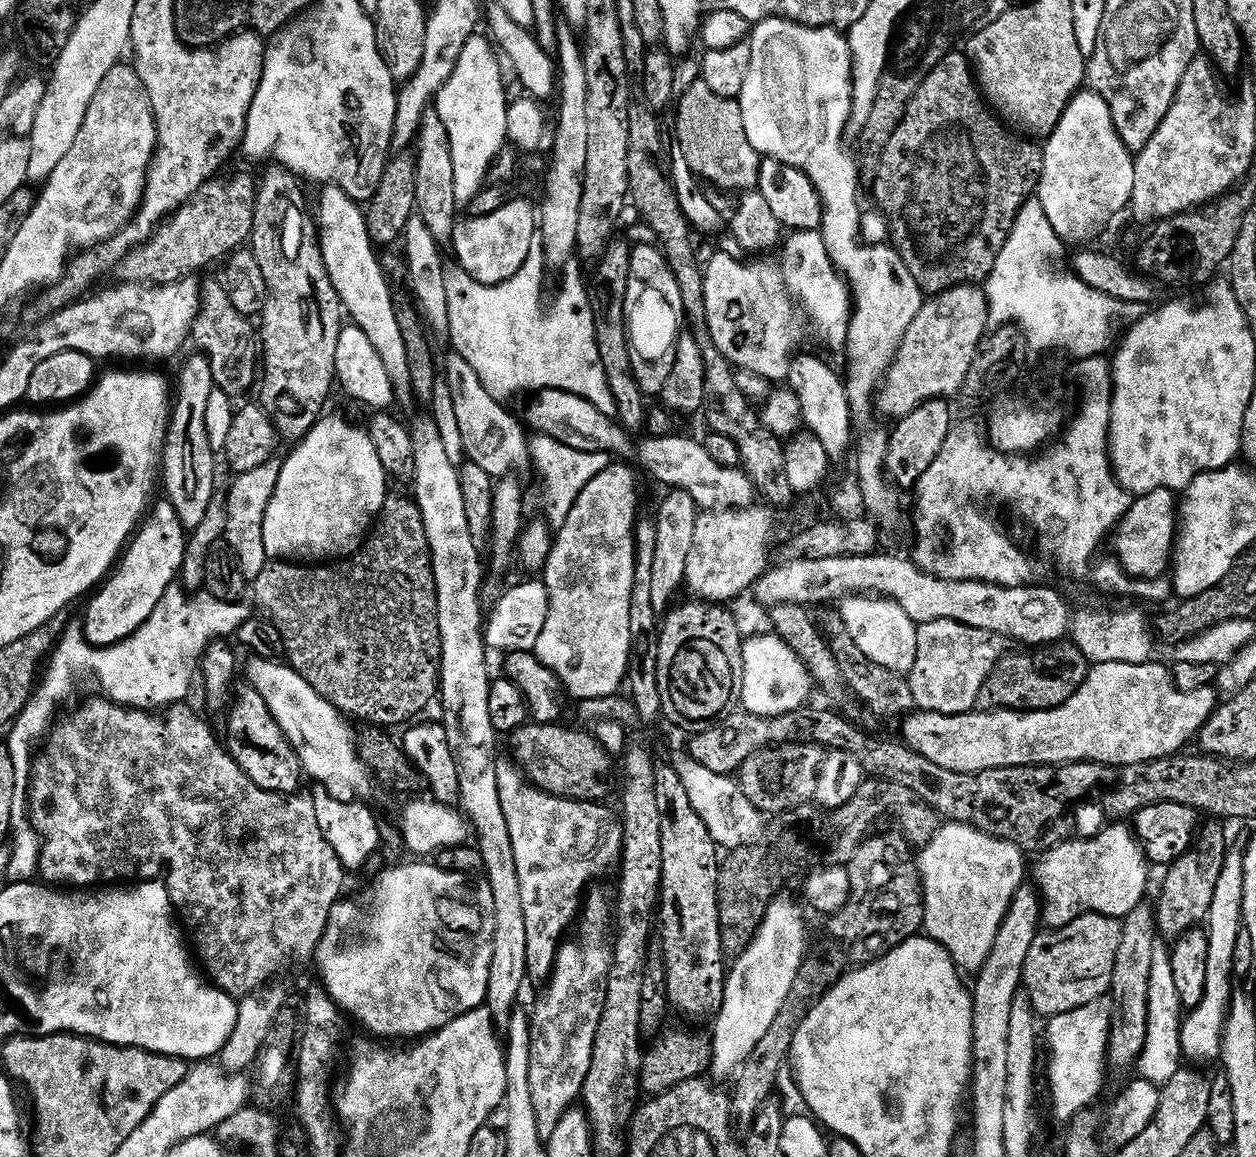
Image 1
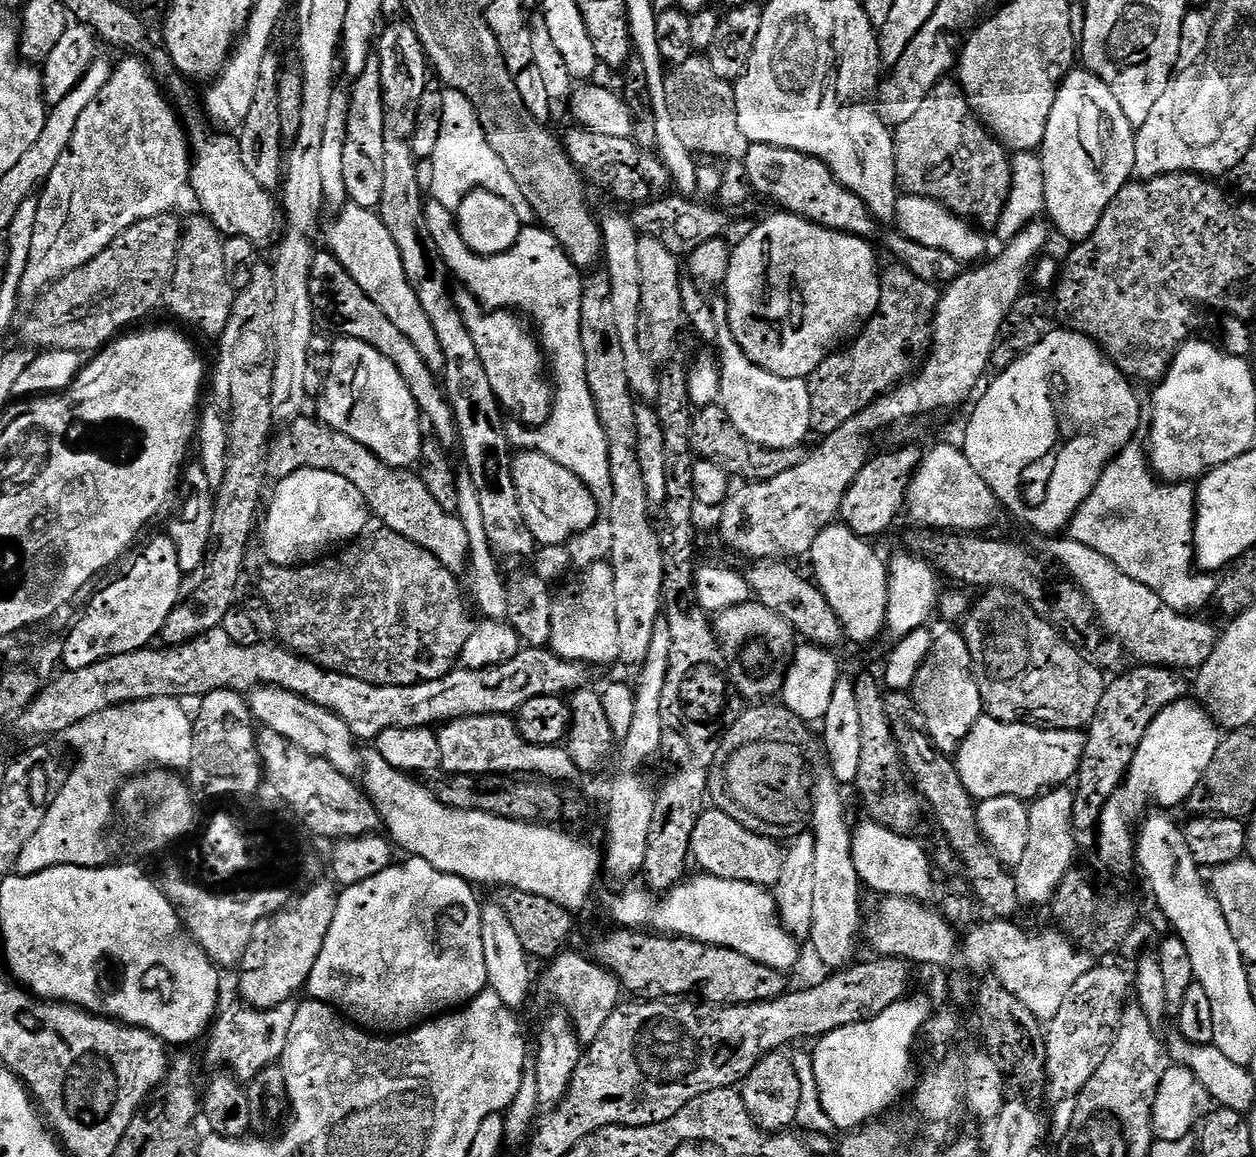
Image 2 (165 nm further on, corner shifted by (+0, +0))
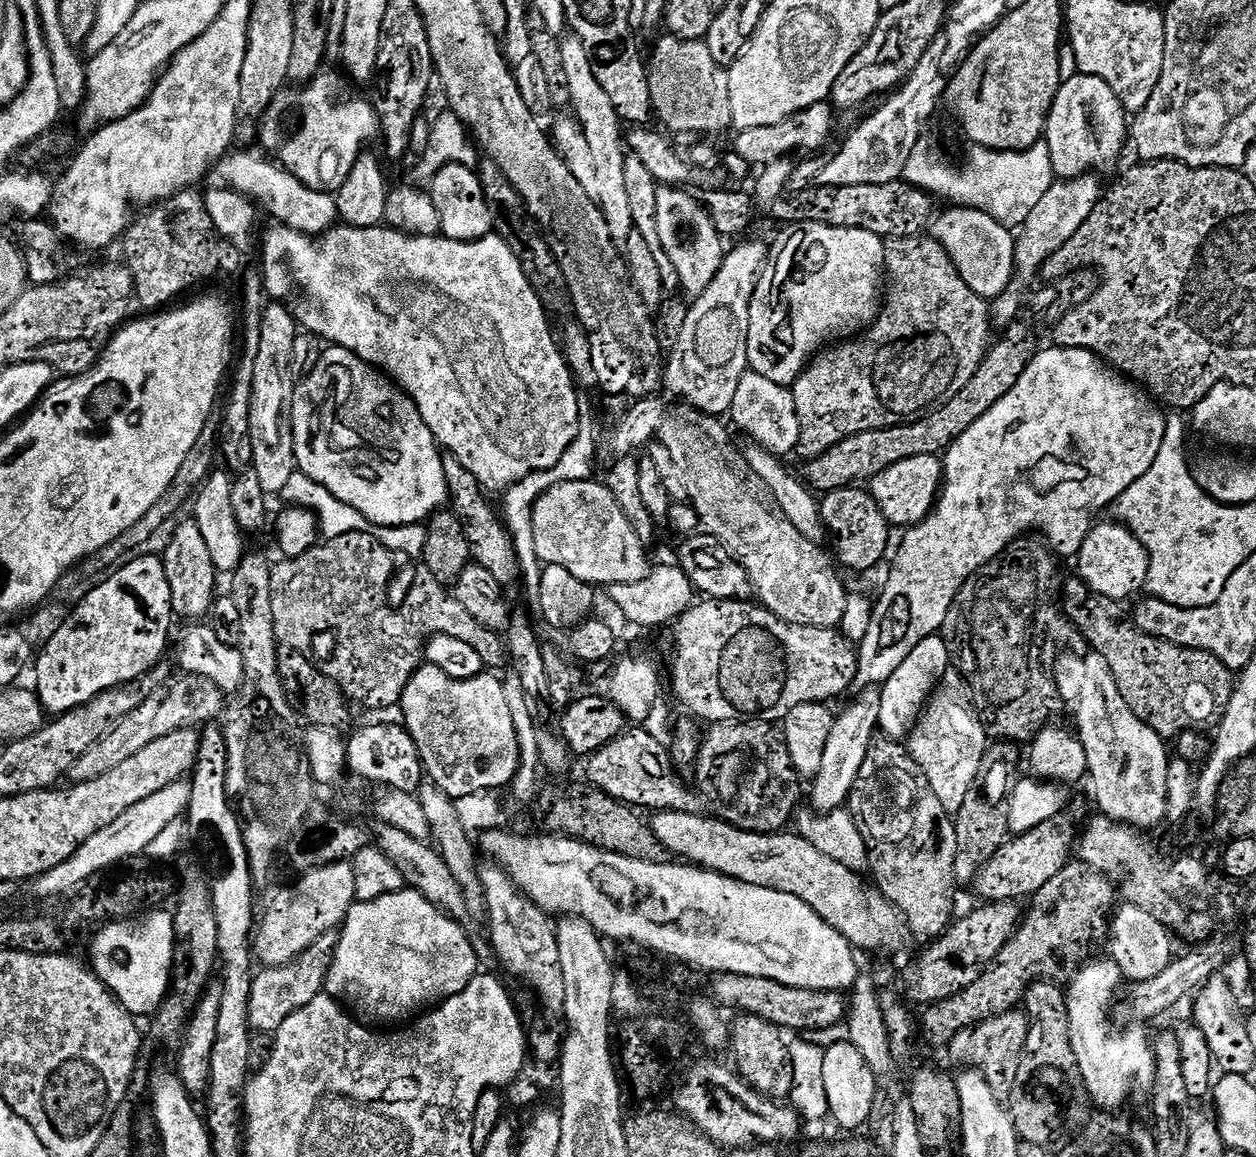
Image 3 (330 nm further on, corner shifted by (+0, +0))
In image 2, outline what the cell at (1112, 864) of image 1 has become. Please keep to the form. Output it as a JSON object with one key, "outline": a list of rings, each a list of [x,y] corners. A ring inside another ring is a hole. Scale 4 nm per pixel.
{"outline":[[[1195,699],[1171,703],[1158,714],[1141,740],[1124,781],[1102,808],[1096,848],[1096,860],[1102,867],[1107,867],[1116,876],[1126,876],[1135,869],[1134,825],[1139,821],[1138,816],[1152,802],[1164,810],[1181,807],[1203,783],[1221,739],[1218,724]]]}

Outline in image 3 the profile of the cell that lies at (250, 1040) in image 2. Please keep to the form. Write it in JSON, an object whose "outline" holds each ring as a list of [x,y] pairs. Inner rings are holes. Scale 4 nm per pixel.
{"outline":[[[335,931],[327,932],[296,960],[279,966],[268,966],[264,973],[257,975],[252,981],[252,996],[249,998],[248,1016],[251,1023],[268,1034],[275,1034],[302,1006],[314,1002],[316,996],[325,991],[328,982],[328,972],[331,970],[333,956],[336,953],[338,936]]]}

